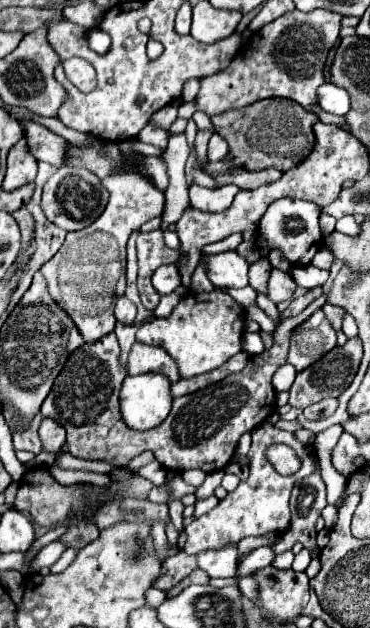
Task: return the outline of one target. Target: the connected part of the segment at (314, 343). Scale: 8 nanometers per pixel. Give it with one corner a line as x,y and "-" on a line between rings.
318,308
302,326
290,336
288,362
296,370
304,370
330,352
336,346
336,330
326,320
324,312

